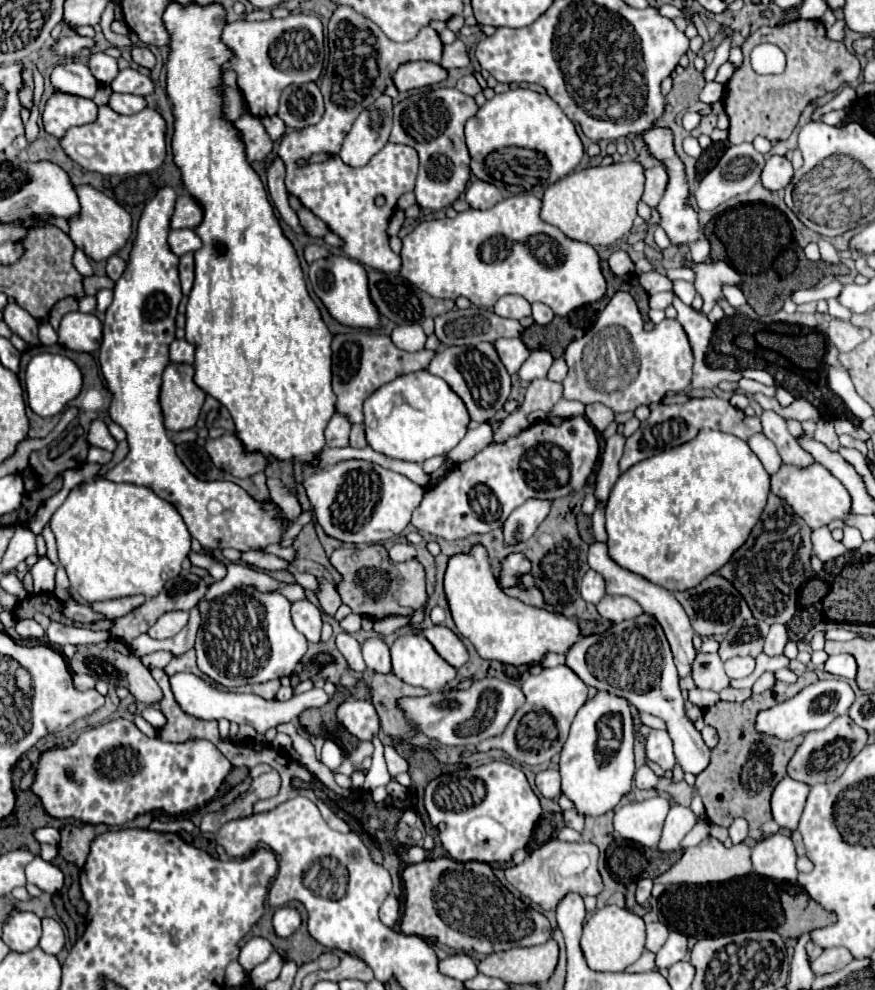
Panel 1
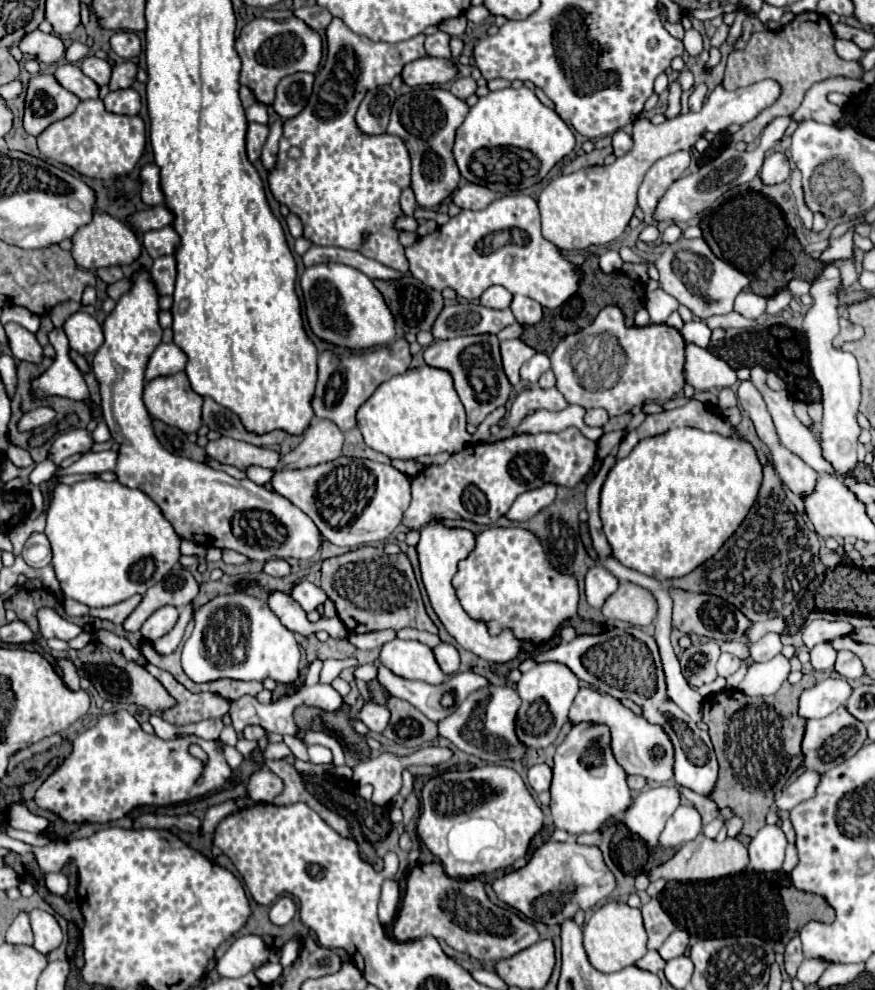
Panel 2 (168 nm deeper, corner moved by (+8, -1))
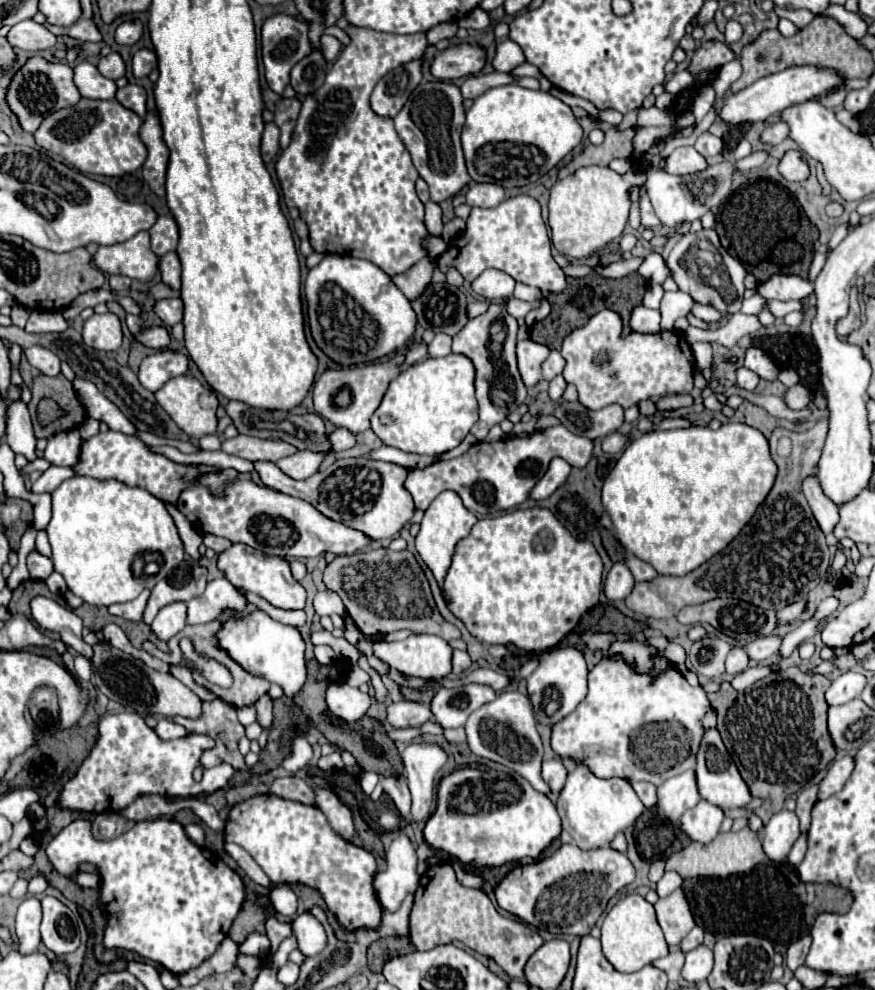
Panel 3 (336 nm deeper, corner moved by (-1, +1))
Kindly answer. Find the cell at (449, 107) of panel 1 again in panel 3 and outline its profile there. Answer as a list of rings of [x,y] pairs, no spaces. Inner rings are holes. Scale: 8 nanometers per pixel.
[[[421,82],[409,98],[411,100],[405,102],[395,118],[395,130],[405,142],[419,176],[427,182],[431,200],[439,204],[471,182],[459,142],[459,134],[465,124],[463,96],[455,84]]]

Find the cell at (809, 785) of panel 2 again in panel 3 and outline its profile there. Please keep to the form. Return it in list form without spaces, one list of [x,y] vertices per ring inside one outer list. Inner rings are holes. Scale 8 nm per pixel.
[[[839,756],[837,760],[833,760],[833,764],[829,766],[829,772],[825,774],[825,778],[819,784],[819,798],[829,798],[835,792],[839,792],[843,788],[843,784],[847,782],[849,774],[853,770],[853,758],[851,756]]]

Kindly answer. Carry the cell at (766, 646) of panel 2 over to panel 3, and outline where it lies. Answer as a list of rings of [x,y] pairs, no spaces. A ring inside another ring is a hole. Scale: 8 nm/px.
[[[779,634],[757,638],[751,644],[747,644],[747,654],[755,662],[767,662],[767,660],[771,660],[779,652],[781,642],[783,642],[783,638]]]

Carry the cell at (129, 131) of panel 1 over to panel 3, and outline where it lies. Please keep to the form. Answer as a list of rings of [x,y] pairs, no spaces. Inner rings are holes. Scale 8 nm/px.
[[[81,98],[75,106],[49,114],[35,132],[35,140],[43,150],[63,156],[79,172],[121,176],[139,170],[147,158],[147,148],[139,138],[141,126],[143,118],[123,108],[117,100]]]

